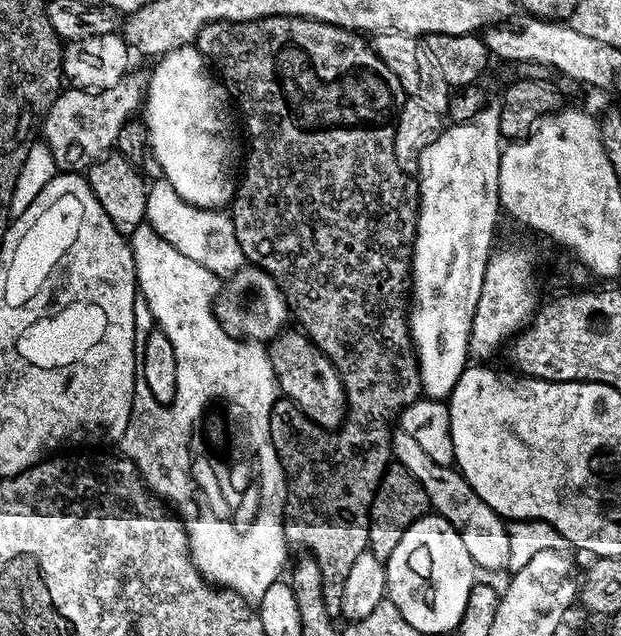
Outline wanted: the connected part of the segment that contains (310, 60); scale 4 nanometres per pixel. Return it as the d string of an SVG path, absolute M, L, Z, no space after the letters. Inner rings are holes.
M264 16L259 20L212 22L204 25L200 30L196 46L203 57L220 73L220 79L226 85L231 97L236 98L236 108L240 113L241 123L242 120L246 123L246 132L250 135L250 149L247 152L245 149L244 167L241 169L240 179L234 190L234 199L228 208L228 215L233 220L236 230L236 242L240 242L240 250L251 265L263 268L282 287L282 293L288 297L293 315L296 320L298 316L299 322L303 324L299 325L310 331L309 337L312 343L334 363L334 368L340 374L340 382L346 391L346 421L342 423L341 428L320 427L316 422L309 420L291 400L285 398L275 400L270 411L270 437L276 454L282 460L282 473L286 475L286 515L282 522L286 543L302 548L298 550L310 555L316 566L320 566L324 607L330 616L338 618L342 614L344 585L348 583L348 574L352 571L356 558L360 558L360 554L367 551L370 543L368 530L374 491L378 489L384 470L392 463L390 423L393 420L395 423L403 405L423 395L422 379L418 373L418 358L414 354L414 345L410 342L408 323L408 265L412 255L414 231L418 225L418 182L411 173L402 169L394 149L394 125L398 112L408 97L400 86L400 78L396 78L392 70L388 70L388 66L375 54L365 35L304 16ZM350 303L366 304L367 310L371 312L370 320L374 323L374 336L382 343L383 350L390 352L386 360L366 360L363 364L357 364L350 357L354 352L353 346L350 345L350 320L346 317L350 312ZM398 380L402 383L402 388L394 388Z

